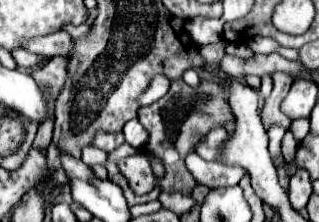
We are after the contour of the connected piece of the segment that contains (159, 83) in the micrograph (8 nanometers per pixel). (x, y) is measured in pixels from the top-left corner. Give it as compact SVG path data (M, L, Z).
M154 77L154 81L150 83L150 89L140 97L140 105L156 103L168 93L168 89L170 89L170 81L166 77Z

